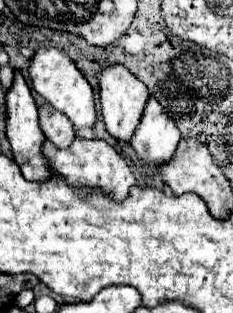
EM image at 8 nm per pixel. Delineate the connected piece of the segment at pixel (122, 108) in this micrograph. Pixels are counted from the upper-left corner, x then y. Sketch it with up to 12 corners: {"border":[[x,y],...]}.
{"border":[[125,65],[97,73],[107,131],[129,141],[149,89]]}

